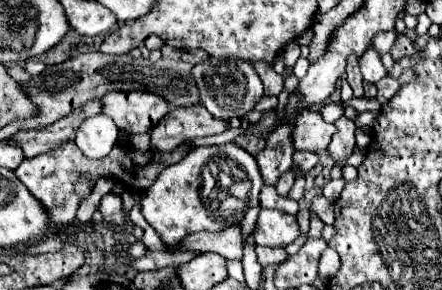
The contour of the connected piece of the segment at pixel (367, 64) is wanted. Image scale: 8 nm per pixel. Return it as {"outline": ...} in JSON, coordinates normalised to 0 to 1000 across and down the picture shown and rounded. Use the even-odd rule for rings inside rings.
{"outline":[[[839,166],[830,172],[830,186],[821,186],[821,200],[812,207],[812,228],[817,228],[821,283],[835,283],[835,290],[853,290],[876,255],[876,241],[862,221],[862,200]]]}

